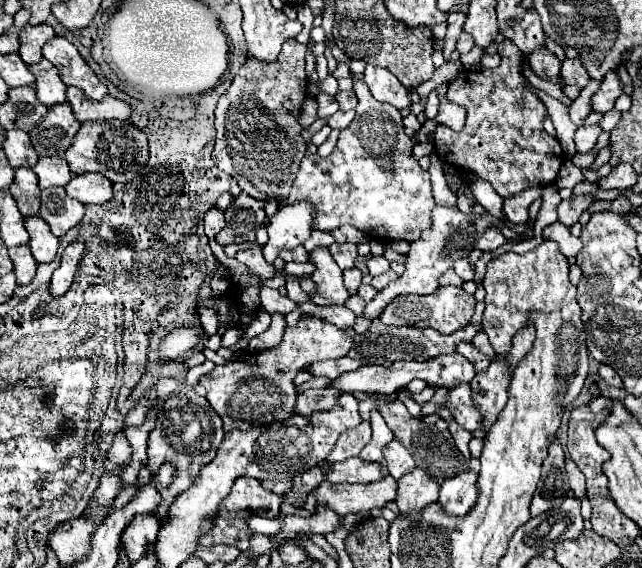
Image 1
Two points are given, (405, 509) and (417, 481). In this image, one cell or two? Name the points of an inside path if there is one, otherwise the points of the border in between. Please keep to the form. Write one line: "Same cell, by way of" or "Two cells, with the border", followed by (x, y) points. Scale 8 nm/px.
Same cell, by way of (406, 495)

